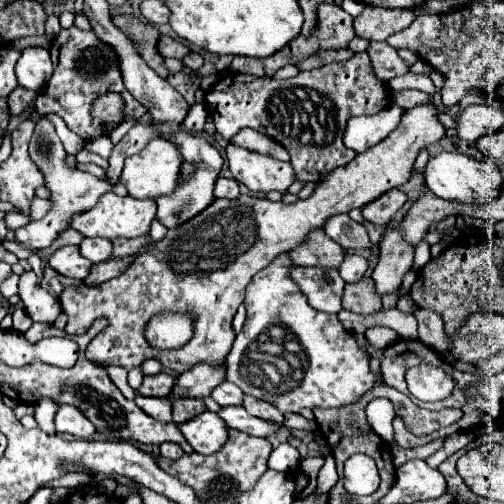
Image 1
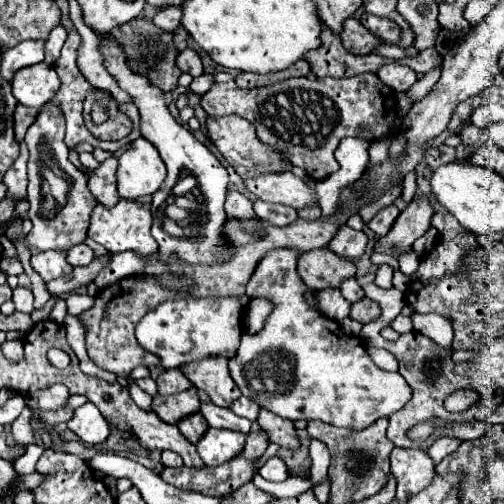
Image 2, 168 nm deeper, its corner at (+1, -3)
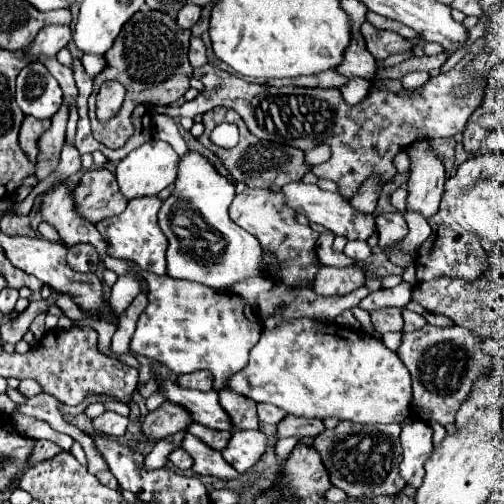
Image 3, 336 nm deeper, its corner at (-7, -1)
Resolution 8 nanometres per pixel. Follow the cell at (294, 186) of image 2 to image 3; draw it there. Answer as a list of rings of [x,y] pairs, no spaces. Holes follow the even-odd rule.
[[[302,181],[296,183],[288,183],[282,187],[282,193],[286,197],[286,203],[296,211],[306,215],[312,223],[320,223],[326,229],[330,229],[334,235],[342,235],[346,239],[362,239],[368,241],[372,233],[376,233],[376,221],[372,215],[364,215],[360,211],[356,211],[348,201],[344,201],[340,195],[336,193],[328,193],[318,189],[316,185],[306,185]]]

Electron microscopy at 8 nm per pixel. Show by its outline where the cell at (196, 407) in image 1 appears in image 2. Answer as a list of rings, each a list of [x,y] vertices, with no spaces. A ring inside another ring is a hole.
[[[192,413],[190,417],[180,419],[178,429],[180,429],[180,433],[182,433],[190,443],[196,443],[196,441],[204,435],[204,431],[208,429],[208,423],[206,423],[206,419],[204,419],[200,413]]]

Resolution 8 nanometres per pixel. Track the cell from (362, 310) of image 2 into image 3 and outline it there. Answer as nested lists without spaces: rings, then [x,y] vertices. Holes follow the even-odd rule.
[[[386,307],[386,309],[380,309],[380,311],[374,311],[370,313],[372,317],[372,323],[374,323],[374,329],[378,333],[388,333],[388,331],[402,331],[402,309],[396,309],[396,307]]]

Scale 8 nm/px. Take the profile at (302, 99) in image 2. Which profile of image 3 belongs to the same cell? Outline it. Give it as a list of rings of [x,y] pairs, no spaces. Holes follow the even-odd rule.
[[[484,37],[476,39],[468,53],[458,61],[458,65],[454,65],[448,73],[440,75],[440,77],[432,77],[420,91],[414,91],[410,95],[398,95],[398,93],[390,93],[390,91],[372,91],[364,97],[362,103],[348,107],[342,99],[342,93],[338,89],[304,89],[304,87],[270,87],[270,85],[256,85],[256,83],[248,83],[244,77],[226,73],[218,67],[212,65],[202,65],[198,69],[194,69],[194,77],[200,79],[206,89],[204,93],[200,93],[194,101],[186,101],[180,107],[180,115],[182,117],[190,117],[194,119],[196,115],[204,115],[206,111],[214,109],[214,107],[232,107],[234,111],[240,113],[240,117],[244,119],[248,131],[252,135],[256,135],[258,139],[264,141],[274,141],[274,143],[282,143],[282,145],[292,145],[298,147],[302,151],[308,151],[320,143],[326,143],[332,147],[332,157],[322,163],[312,167],[312,173],[320,179],[330,179],[336,181],[336,185],[340,187],[338,193],[350,201],[358,189],[372,177],[380,177],[382,183],[388,183],[394,175],[396,175],[396,167],[394,167],[394,157],[398,151],[408,149],[410,143],[414,143],[414,139],[420,137],[428,137],[428,139],[436,139],[436,137],[454,137],[456,133],[464,131],[464,125],[468,123],[468,117],[480,107],[484,93],[480,93],[480,89],[476,89],[476,85],[470,85],[470,91],[466,97],[454,97],[452,91],[456,87],[460,87],[464,81],[476,83],[476,77],[466,73],[468,61],[472,61],[474,55],[478,55],[478,51],[484,49]]]

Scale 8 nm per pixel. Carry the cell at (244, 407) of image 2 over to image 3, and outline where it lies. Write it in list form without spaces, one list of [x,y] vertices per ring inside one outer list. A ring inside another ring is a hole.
[[[260,403],[260,405],[258,405],[258,417],[260,417],[260,421],[264,421],[264,423],[278,425],[278,423],[286,417],[286,413],[284,413],[284,409],[280,409],[280,407],[276,407],[276,405]]]

